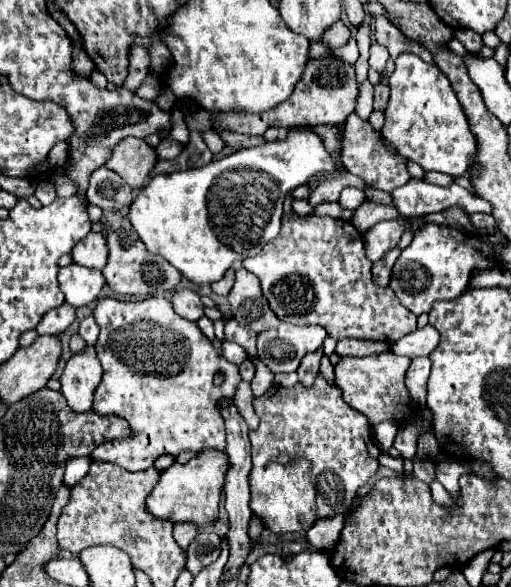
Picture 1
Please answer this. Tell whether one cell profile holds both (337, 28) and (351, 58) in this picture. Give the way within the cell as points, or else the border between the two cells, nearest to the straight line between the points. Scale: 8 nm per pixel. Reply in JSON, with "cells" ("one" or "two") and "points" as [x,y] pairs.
{"cells":"two","points":[[330,50],[343,47],[347,44],[348,40],[354,35]]}

